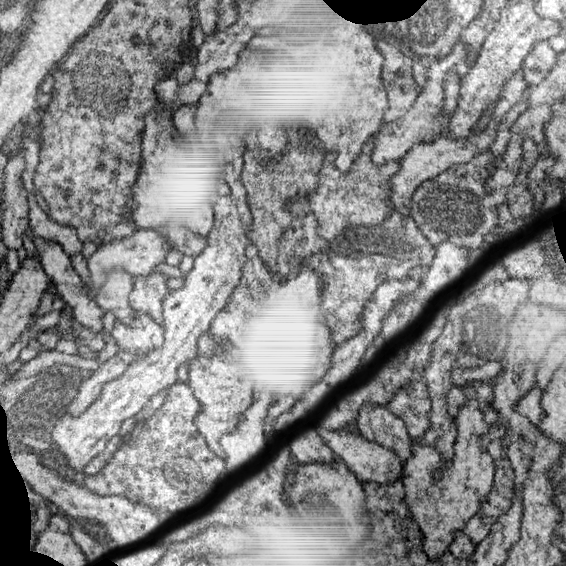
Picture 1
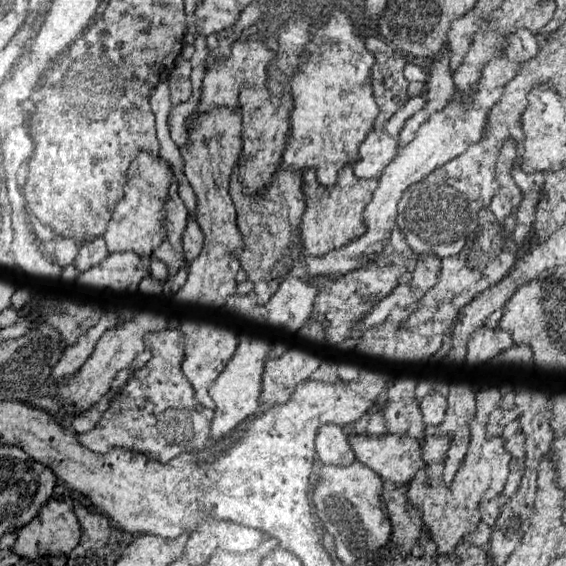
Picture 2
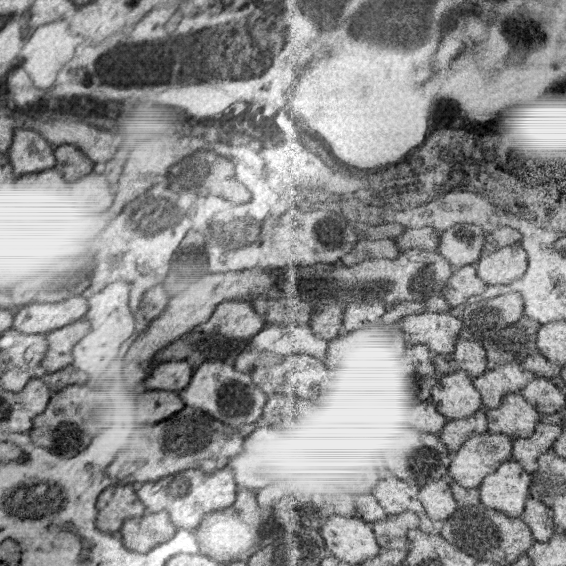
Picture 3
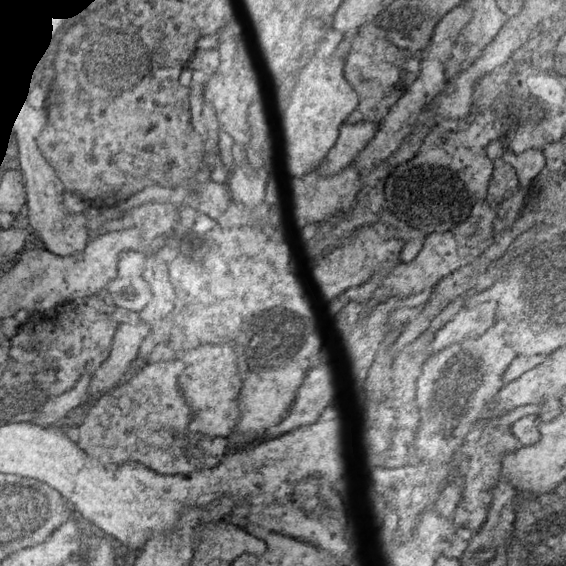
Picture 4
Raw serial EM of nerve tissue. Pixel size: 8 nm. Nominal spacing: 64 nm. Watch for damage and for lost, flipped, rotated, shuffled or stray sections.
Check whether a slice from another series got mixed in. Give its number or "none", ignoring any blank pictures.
3

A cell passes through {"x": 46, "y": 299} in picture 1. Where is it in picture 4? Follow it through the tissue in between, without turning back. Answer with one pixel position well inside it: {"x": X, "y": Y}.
{"x": 10, "y": 326}

